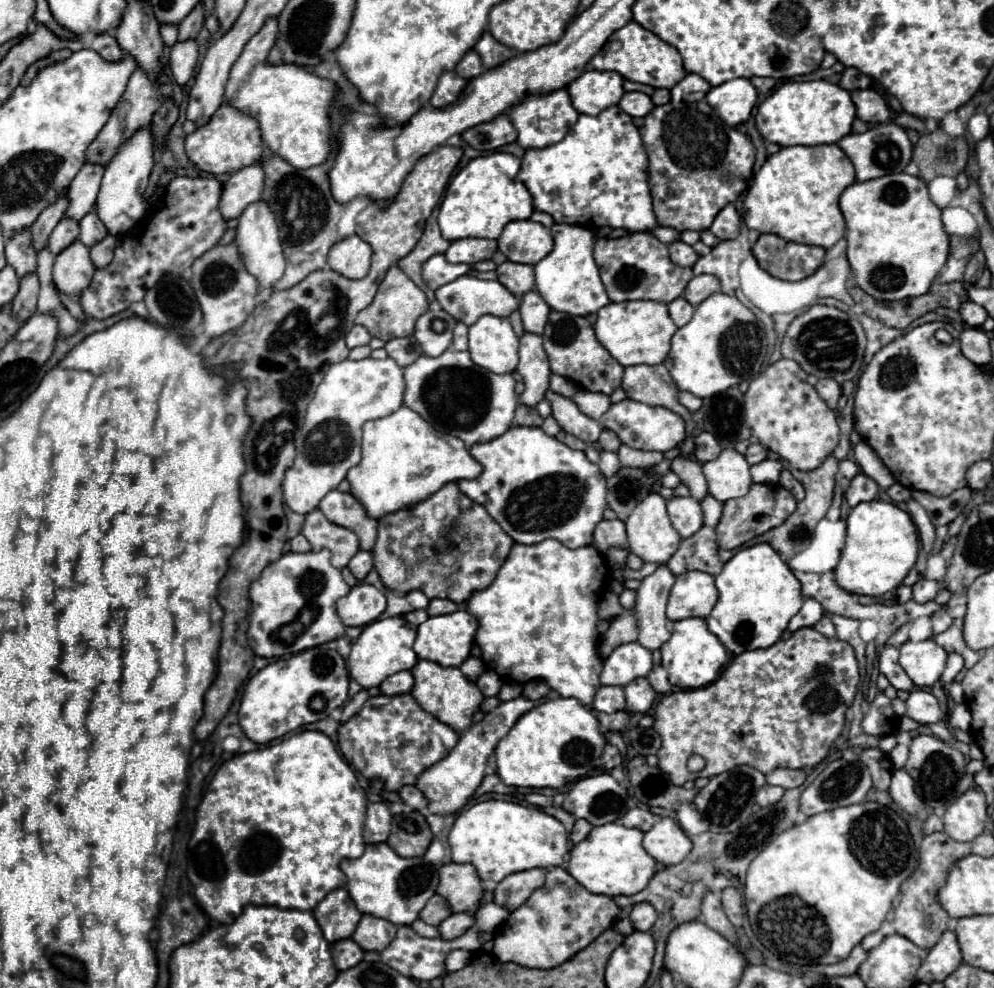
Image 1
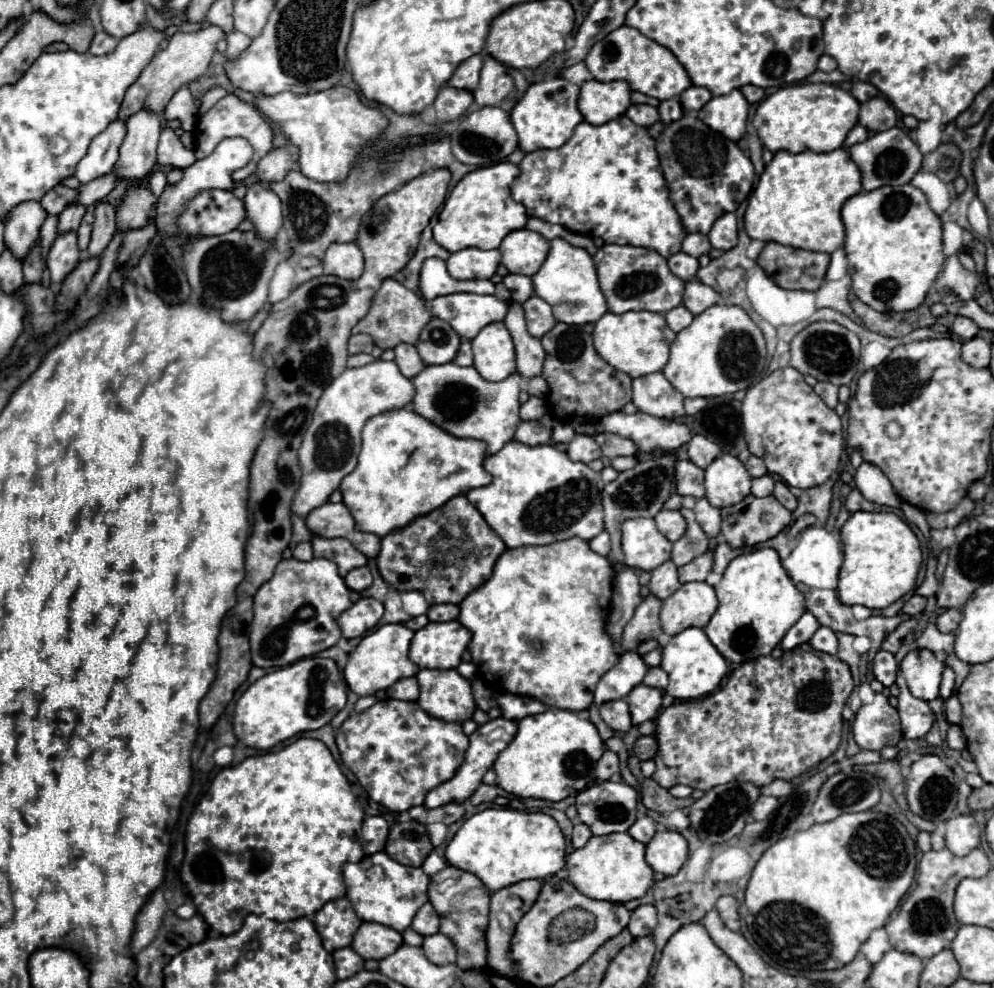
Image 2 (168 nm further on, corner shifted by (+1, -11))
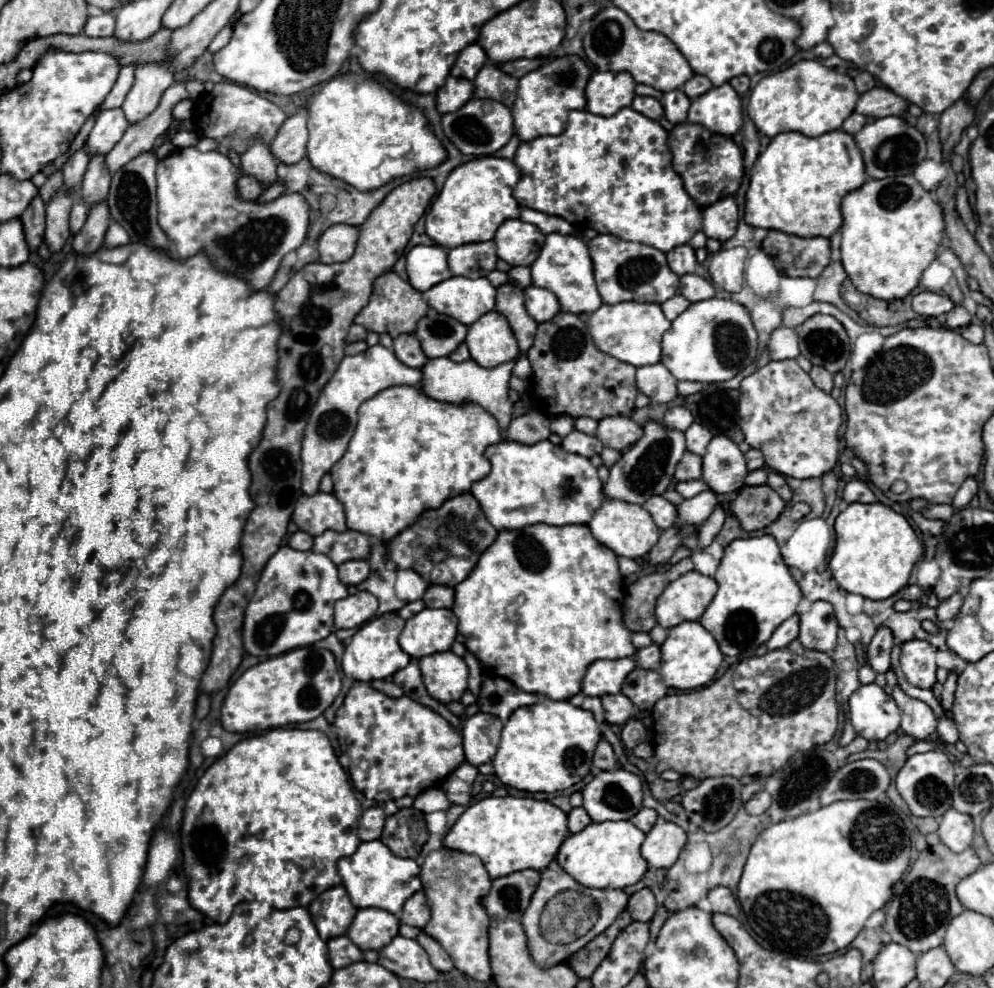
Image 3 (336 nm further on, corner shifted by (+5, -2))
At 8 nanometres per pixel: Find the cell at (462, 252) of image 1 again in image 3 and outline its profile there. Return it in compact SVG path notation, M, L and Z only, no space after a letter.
M474 242L462 244L448 250L448 266L454 276L480 278L488 276L496 268L496 244L490 242Z

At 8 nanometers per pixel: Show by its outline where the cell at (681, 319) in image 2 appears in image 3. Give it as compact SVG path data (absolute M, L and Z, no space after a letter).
M676 294L676 296L672 296L670 300L666 300L666 302L662 304L662 312L664 312L664 316L666 316L668 320L674 320L674 318L680 316L688 306L690 306L690 302L688 302L682 294Z

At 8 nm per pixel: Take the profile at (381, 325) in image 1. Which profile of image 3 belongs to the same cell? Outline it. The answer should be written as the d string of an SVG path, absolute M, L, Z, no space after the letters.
M386 272L380 278L376 278L374 282L374 290L370 296L370 302L362 308L362 312L354 318L356 324L364 326L368 332L376 332L376 334L390 334L392 338L396 338L398 334L412 334L416 330L418 320L428 312L428 304L422 300L422 294L418 290L414 290L410 286L410 282L402 280L396 272Z

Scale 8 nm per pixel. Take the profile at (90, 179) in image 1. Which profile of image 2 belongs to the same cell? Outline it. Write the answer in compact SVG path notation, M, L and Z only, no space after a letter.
M112 121L106 131L102 131L92 143L88 153L80 159L76 165L74 177L80 183L88 183L92 179L98 179L114 169L114 163L118 161L118 149L126 137L126 121Z

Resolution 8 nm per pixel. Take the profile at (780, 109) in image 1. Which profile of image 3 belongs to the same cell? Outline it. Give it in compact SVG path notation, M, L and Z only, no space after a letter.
M802 60L790 68L762 78L750 94L748 116L756 128L774 138L780 132L800 132L804 136L822 136L840 130L842 122L854 112L858 92L846 74L838 74L818 60Z

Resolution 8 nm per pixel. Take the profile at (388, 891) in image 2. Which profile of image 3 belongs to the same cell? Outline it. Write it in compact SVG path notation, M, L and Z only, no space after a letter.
M380 840L362 842L358 850L338 862L338 872L342 876L342 886L350 894L356 908L380 908L392 914L400 914L404 902L422 890L420 866L412 858L394 856Z

